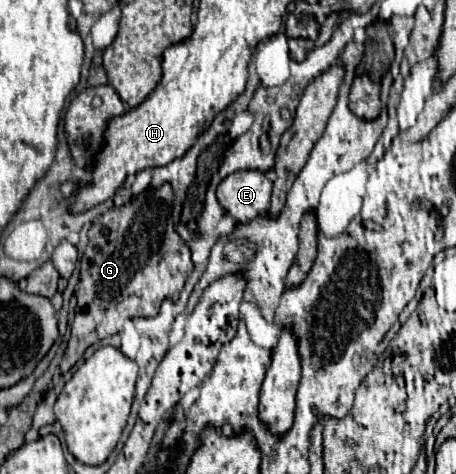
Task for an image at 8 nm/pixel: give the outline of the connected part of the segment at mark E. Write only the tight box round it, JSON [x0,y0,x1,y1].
[217,172,271,224]

